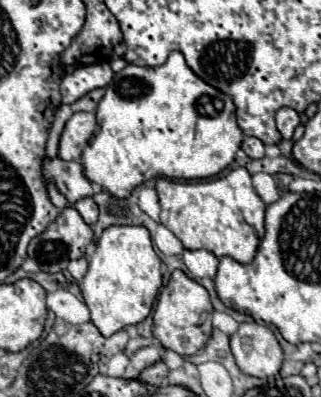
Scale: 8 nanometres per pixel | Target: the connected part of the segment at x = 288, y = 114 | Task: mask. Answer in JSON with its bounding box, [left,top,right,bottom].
[276,108,300,140]

